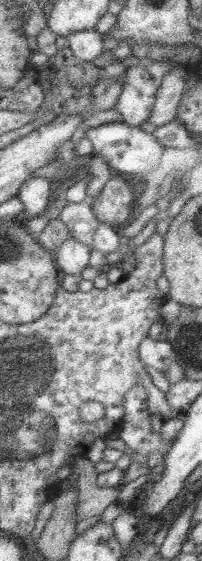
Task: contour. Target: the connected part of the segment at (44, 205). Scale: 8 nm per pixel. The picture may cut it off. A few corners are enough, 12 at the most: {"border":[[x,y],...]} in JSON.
{"border":[[27,177],[16,194],[24,218],[51,204],[50,178]]}

